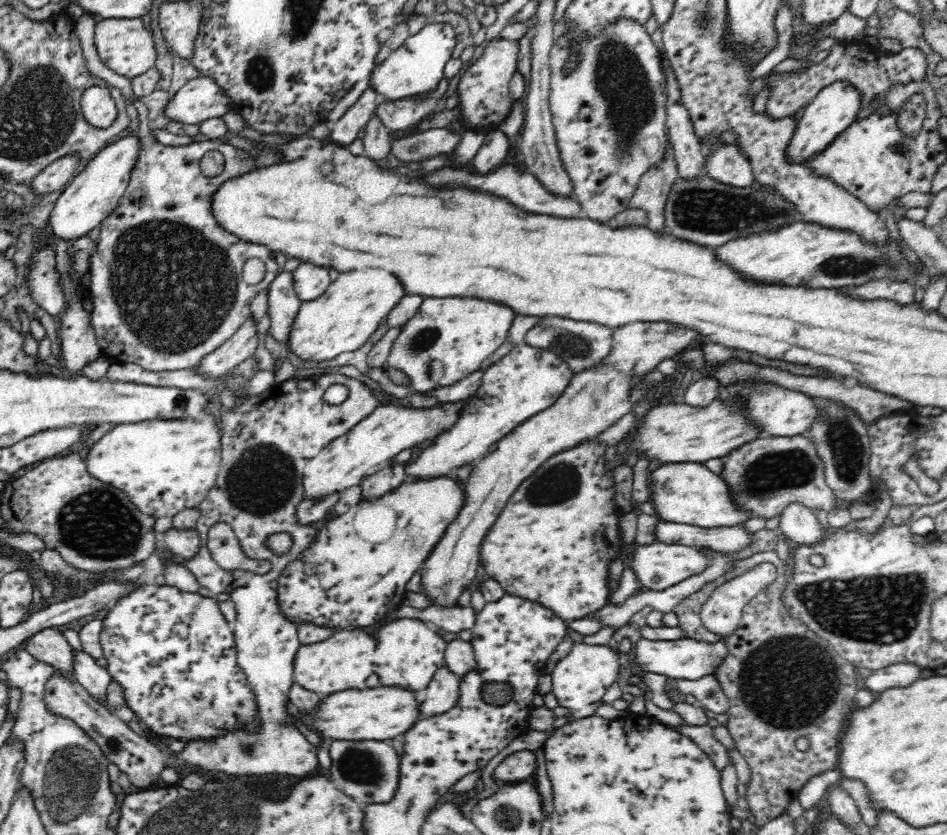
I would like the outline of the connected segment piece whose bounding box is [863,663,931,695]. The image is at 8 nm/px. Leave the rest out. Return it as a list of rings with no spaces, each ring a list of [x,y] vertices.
[[[898,663],[872,670],[872,673],[864,678],[864,688],[876,695],[890,688],[904,688],[912,684],[916,679],[931,672],[912,663]]]

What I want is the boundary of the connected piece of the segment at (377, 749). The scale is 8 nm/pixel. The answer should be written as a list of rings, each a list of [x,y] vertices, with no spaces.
[[[333,740],[329,748],[330,779],[356,804],[388,802],[398,786],[399,758],[394,748],[381,740]]]

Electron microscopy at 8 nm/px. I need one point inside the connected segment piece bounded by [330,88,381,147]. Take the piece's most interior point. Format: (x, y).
(344, 131)

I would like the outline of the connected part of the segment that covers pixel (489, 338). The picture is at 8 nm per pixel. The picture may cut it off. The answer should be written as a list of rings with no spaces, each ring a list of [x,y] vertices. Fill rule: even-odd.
[[[423,297],[416,314],[400,326],[399,334],[392,342],[385,368],[402,371],[406,377],[402,384],[412,388],[414,393],[432,395],[438,387],[452,386],[480,370],[486,358],[506,340],[514,315],[512,308],[496,304],[494,301],[480,300],[478,297]],[[434,362],[438,362],[438,366],[442,366],[444,370],[444,375],[436,376],[436,380],[432,380],[430,376],[430,368]]]

